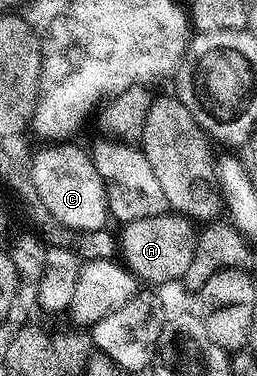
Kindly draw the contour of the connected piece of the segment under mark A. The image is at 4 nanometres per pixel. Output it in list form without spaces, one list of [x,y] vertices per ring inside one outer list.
[[[164,214],[153,218],[143,218],[137,222],[122,225],[121,231],[123,231],[123,234],[121,232],[118,235],[118,243],[122,253],[127,254],[125,266],[140,281],[146,282],[148,280],[152,286],[173,282],[174,280],[182,281],[186,277],[189,268],[193,266],[195,258],[195,249],[197,247],[197,228],[196,230],[195,228],[196,225],[192,221],[178,214]]]

